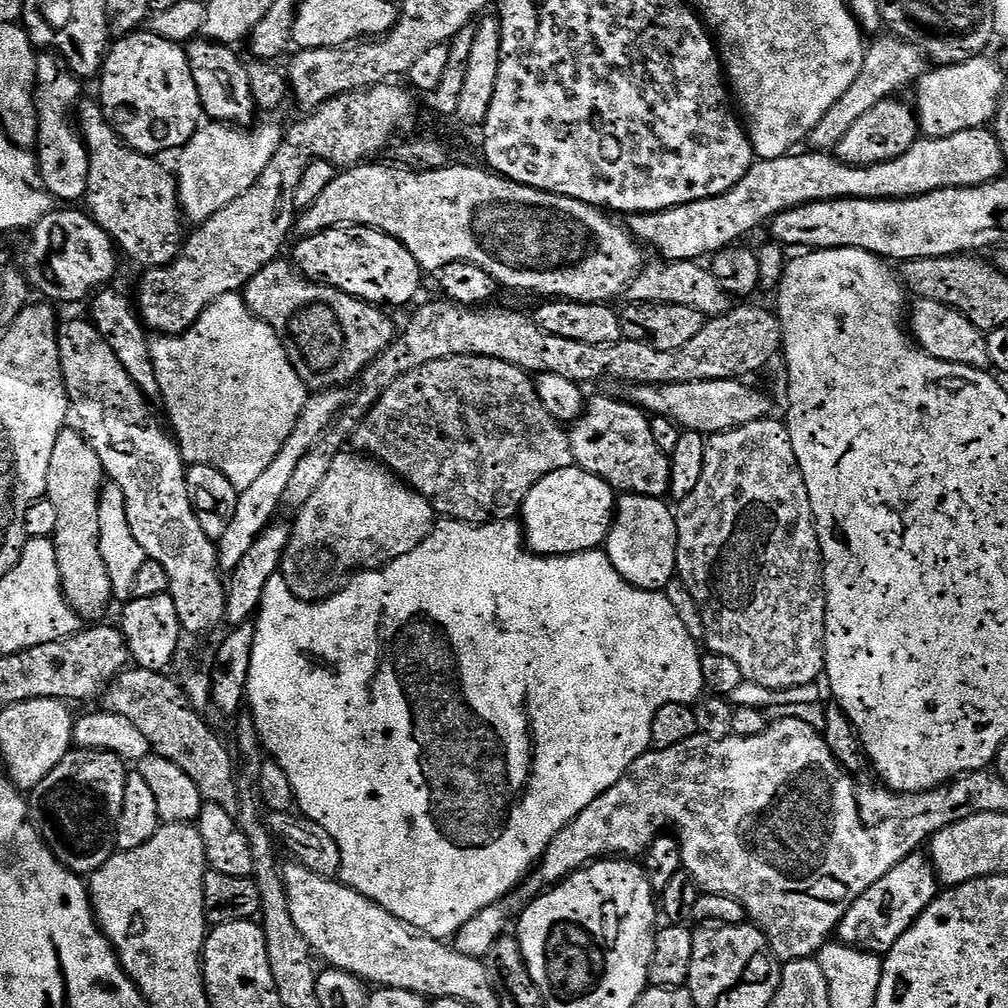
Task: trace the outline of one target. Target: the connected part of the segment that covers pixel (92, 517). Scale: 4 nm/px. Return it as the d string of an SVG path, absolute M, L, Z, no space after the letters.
M66 426L59 432L54 444L54 451L50 458L50 469L47 474L46 498L52 501L57 513L57 525L52 537L55 546L55 560L58 562L60 587L67 603L75 610L76 615L83 621L96 624L103 621L108 610L108 603L113 603L112 583L109 572L106 570L105 559L102 558L100 534L98 523L98 506L100 505L100 491L106 477L101 459L98 458L93 448L89 446L83 433L75 427Z

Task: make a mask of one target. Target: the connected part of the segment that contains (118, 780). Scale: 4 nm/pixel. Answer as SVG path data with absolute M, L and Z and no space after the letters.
M76 748L68 752L66 758L62 758L62 762L58 762L50 774L46 774L46 778L42 778L42 782L38 782L27 797L28 810L40 837L47 842L49 850L58 858L61 866L69 868L81 878L91 877L113 854L114 825L122 814L128 774L129 769L117 752Z

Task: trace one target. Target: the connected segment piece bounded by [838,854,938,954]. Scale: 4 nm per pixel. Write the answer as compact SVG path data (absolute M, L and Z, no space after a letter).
M913 854L904 860L899 860L874 886L866 890L846 910L838 929L838 940L841 944L846 944L850 948L860 948L863 952L875 952L877 954L887 954L910 930L910 926L934 902L938 895L938 881L936 871L932 869L931 859L924 854Z

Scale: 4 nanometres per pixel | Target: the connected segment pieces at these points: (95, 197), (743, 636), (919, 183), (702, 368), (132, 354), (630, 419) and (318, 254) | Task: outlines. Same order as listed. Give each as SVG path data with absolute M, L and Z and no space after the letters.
M81 99L74 120L89 152L87 211L117 249L141 264L141 269L165 268L176 260L186 243L177 177L173 173L171 176L156 156L131 148L104 117L99 99Z
M776 418L759 420L758 422L750 422L741 428L731 428L729 432L717 432L707 437L705 446L705 462L702 466L702 476L698 480L692 493L687 498L679 501L678 507L675 509L676 517L676 570L678 580L688 587L688 592L692 595L694 603L700 607L700 620L704 623L704 640L709 653L725 655L731 659L741 670L743 679L749 684L757 684L758 686L766 686L774 690L786 690L787 688L797 688L798 686L806 686L807 684L815 684L824 676L824 631L826 630L826 598L824 597L824 559L820 553L820 543L818 542L818 534L816 533L816 520L812 517L812 507L810 506L810 494L806 490L806 482L802 478L802 470L798 466L798 458L794 454L794 446L790 442L790 434L788 433L787 423L776 421Z
M987 127L983 128L971 128L970 130L962 130L958 134L950 134L946 138L920 138L917 139L915 144L910 146L910 150L906 150L906 154L902 154L898 158L894 158L890 162L882 162L881 164L871 164L863 168L862 166L850 166L844 164L842 161L837 160L835 155L829 154L824 150L804 150L801 156L797 154L789 154L782 158L774 158L773 160L761 160L757 159L752 165L752 169L749 170L745 176L739 180L734 187L730 190L726 190L722 194L717 196L711 196L705 200L699 200L698 202L690 202L689 204L683 204L677 208L667 208L661 212L637 212L629 215L626 220L626 227L633 236L636 237L637 241L641 245L647 246L649 244L652 248L657 248L661 253L659 254L665 260L694 260L699 261L700 256L711 257L713 254L722 251L724 248L733 247L737 242L743 238L747 232L755 230L759 224L764 225L771 221L772 217L785 212L790 208L796 208L800 204L813 204L814 202L822 202L823 200L841 200L842 198L874 198L875 200L904 200L907 196L921 196L927 192L933 192L934 190L942 190L943 188L973 188L979 184L988 184L991 180L1001 179L1002 173L1000 172L1006 164L1006 157L1002 154L1000 144L996 140L995 131L989 130Z
M439 298L440 300L436 300L433 304L424 304L420 309L417 310L416 313L413 314L412 317L408 320L408 325L403 325L402 331L397 335L396 339L392 341L392 345L385 350L382 355L379 356L376 361L367 368L364 369L362 373L362 377L359 379L358 385L360 384L360 389L357 390L356 396L351 397L350 403L345 407L344 411L340 413L339 416L336 417L336 423L330 425L327 430L325 430L325 434L321 439L317 442L315 446L306 454L304 458L302 458L302 462L300 462L297 468L294 471L294 475L290 479L290 483L288 483L286 487L285 496L283 499L283 507L285 509L292 508L291 510L298 510L301 508L303 504L306 502L310 502L311 496L314 495L314 490L318 490L318 486L322 486L322 482L326 479L326 473L330 471L330 462L334 462L334 458L337 456L339 452L345 451L346 445L351 441L352 433L356 431L356 428L364 419L366 418L366 414L372 407L378 402L378 398L386 389L388 389L393 382L397 380L400 376L406 375L410 370L418 370L418 366L426 366L426 362L438 362L442 358L454 358L455 356L485 356L486 358L498 358L502 362L510 362L514 366L518 366L523 370L523 372L527 372L529 374L539 374L541 372L545 372L546 374L558 374L562 378L566 378L570 382L574 382L575 384L579 384L581 386L587 386L591 380L610 380L612 378L616 380L630 380L634 386L643 386L646 384L689 384L690 382L698 382L699 380L738 380L741 378L752 378L748 376L752 376L755 372L760 372L764 367L767 366L768 363L771 362L772 359L779 357L782 352L782 333L780 330L780 318L779 315L775 311L767 312L764 308L755 308L754 305L750 304L752 302L744 302L741 306L734 306L731 310L729 310L726 314L722 314L721 316L711 317L704 325L702 326L702 330L698 330L698 334L694 334L694 338L690 338L690 342L686 342L686 346L682 346L678 350L654 350L654 346L650 346L646 342L642 342L641 340L626 340L621 339L618 342L614 342L613 344L587 344L586 342L574 342L574 338L558 338L558 334L550 334L546 330L542 330L542 326L538 326L531 319L528 320L523 316L520 312L510 312L508 309L504 308L494 308L490 312L484 312L488 310L477 310L476 308L466 308L462 304L453 304L451 300L447 298Z
M105 286L91 297L91 323L95 324L98 334L102 334L102 338L106 338L106 346L110 346L110 350L114 350L114 354L118 354L118 362L122 362L122 370L126 370L126 374L130 374L134 386L138 386L149 401L159 401L161 399L160 387L158 386L158 374L154 370L149 333L134 307L133 301L129 297L128 301L122 293L115 292L114 289L115 287Z
M608 396L587 401L583 416L571 425L575 467L602 478L617 493L664 498L671 486L670 456L654 442L649 417L635 403L623 404Z
M345 226L328 228L313 236L297 239L291 259L302 275L317 284L329 284L359 300L377 306L408 304L420 288L422 269L414 254L402 242L373 228Z

